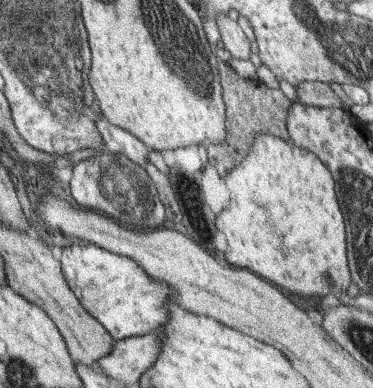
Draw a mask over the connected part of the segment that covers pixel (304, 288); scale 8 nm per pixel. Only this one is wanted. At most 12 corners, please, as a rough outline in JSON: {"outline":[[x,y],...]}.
{"outline":[[258,133],[216,218],[228,265],[334,302],[351,284],[336,182]]}

